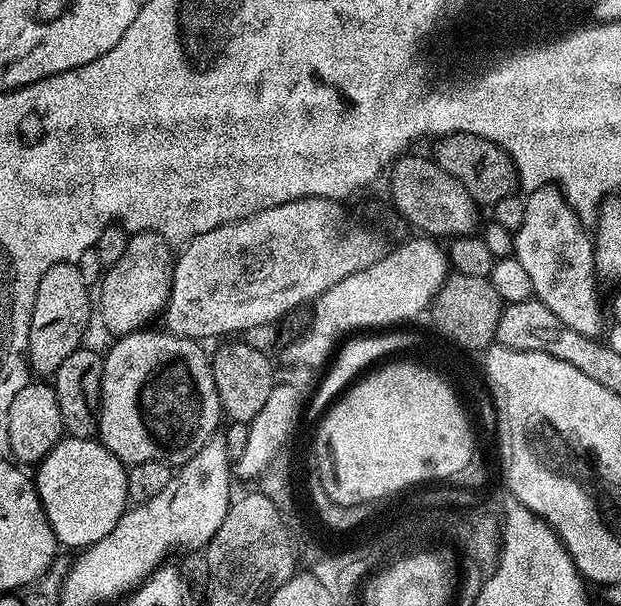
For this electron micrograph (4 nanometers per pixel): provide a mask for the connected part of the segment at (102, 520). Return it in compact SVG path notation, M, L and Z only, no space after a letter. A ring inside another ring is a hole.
M67 436L37 466L38 497L59 546L81 551L95 545L128 508L127 466L97 439Z

